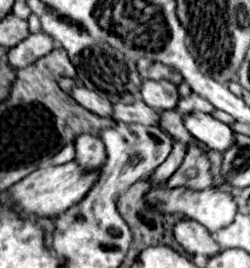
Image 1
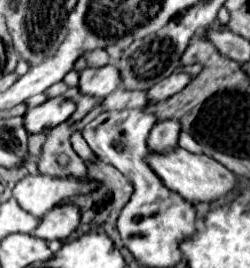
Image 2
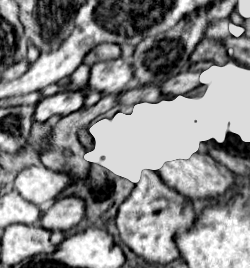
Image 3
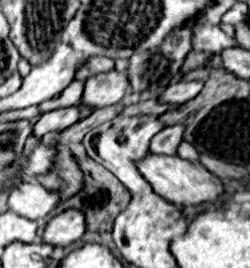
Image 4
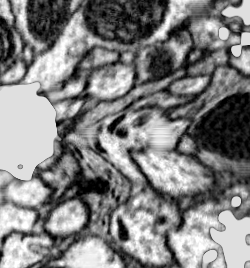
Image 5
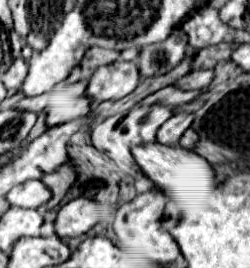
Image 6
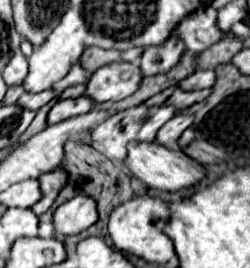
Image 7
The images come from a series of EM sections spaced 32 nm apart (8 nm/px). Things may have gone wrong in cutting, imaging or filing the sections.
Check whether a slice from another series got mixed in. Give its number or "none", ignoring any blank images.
none

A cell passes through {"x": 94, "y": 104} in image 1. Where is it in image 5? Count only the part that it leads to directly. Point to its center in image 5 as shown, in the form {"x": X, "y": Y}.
{"x": 191, "y": 86}

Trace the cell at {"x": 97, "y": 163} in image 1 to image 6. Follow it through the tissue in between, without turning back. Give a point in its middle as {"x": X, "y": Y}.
{"x": 170, "y": 134}

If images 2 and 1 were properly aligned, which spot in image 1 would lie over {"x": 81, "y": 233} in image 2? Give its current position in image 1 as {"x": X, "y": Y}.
{"x": 168, "y": 247}

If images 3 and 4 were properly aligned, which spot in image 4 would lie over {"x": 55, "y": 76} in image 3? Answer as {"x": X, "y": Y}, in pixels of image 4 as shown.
{"x": 47, "y": 92}

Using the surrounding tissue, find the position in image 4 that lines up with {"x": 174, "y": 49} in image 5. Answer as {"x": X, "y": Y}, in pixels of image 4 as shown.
{"x": 171, "y": 55}

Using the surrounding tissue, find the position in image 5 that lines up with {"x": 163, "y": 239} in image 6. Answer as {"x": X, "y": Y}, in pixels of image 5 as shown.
{"x": 157, "y": 242}

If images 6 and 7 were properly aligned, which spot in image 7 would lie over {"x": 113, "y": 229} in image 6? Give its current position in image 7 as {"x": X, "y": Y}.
{"x": 108, "y": 230}

